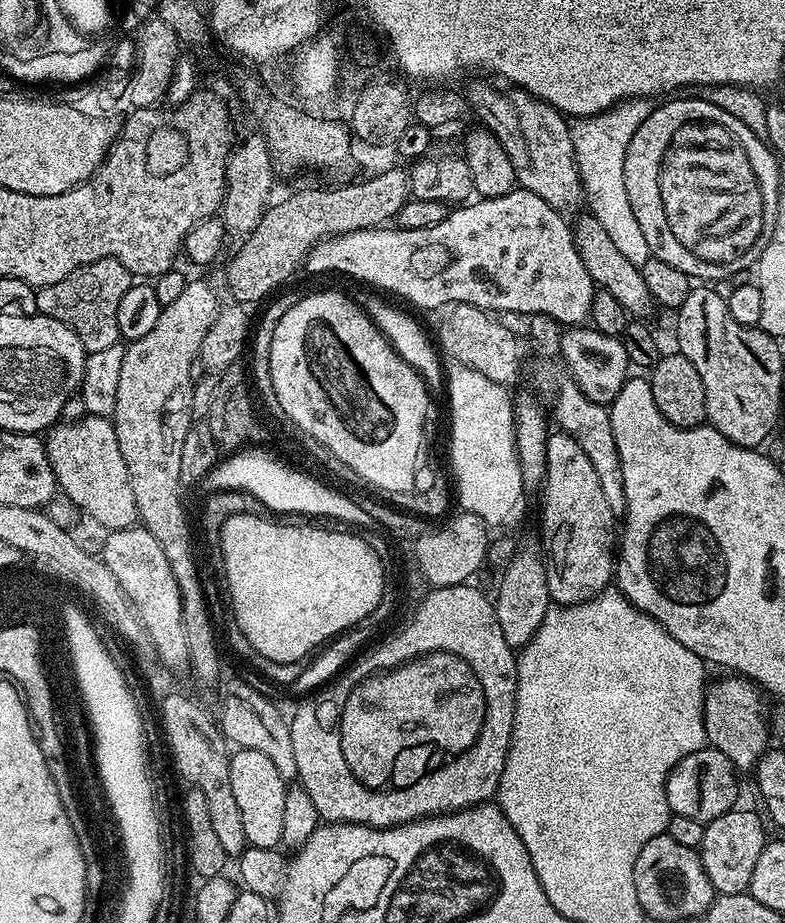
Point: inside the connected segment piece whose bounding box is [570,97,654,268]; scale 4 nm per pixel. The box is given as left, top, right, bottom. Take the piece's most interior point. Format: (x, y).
(600, 141)

